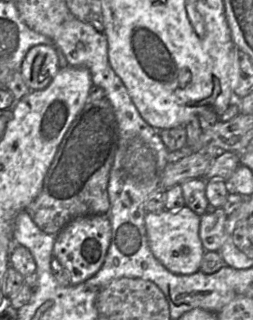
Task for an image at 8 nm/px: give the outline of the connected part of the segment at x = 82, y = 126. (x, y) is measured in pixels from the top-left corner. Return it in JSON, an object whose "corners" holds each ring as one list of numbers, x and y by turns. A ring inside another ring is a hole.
{"corners":[[103,97,86,103,62,139,40,193,25,209,43,232,57,235,77,217,108,215,107,187,117,142,118,127,110,102]]}

